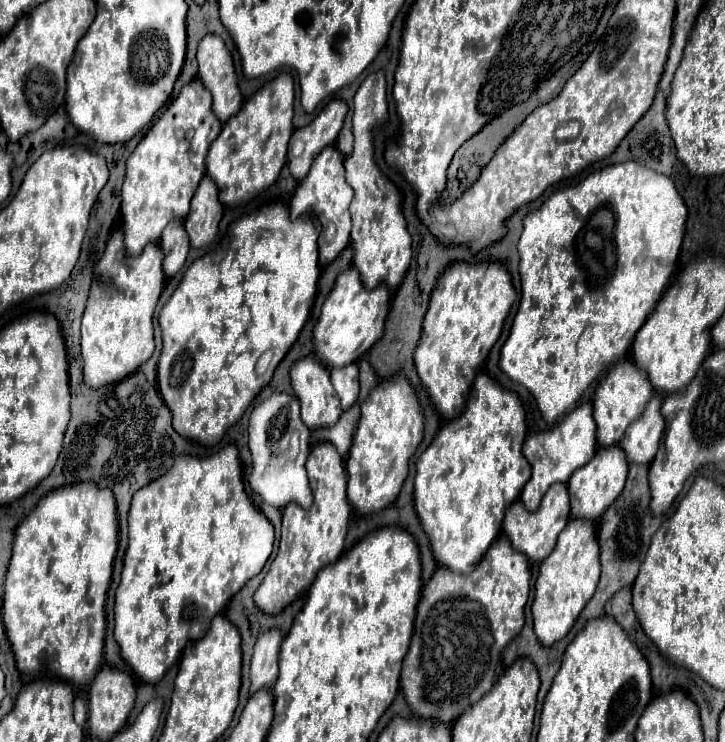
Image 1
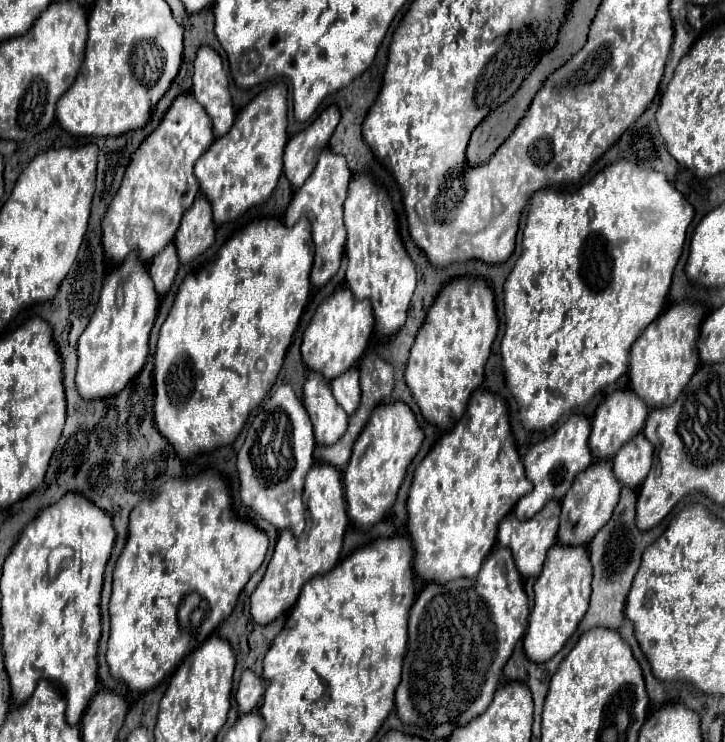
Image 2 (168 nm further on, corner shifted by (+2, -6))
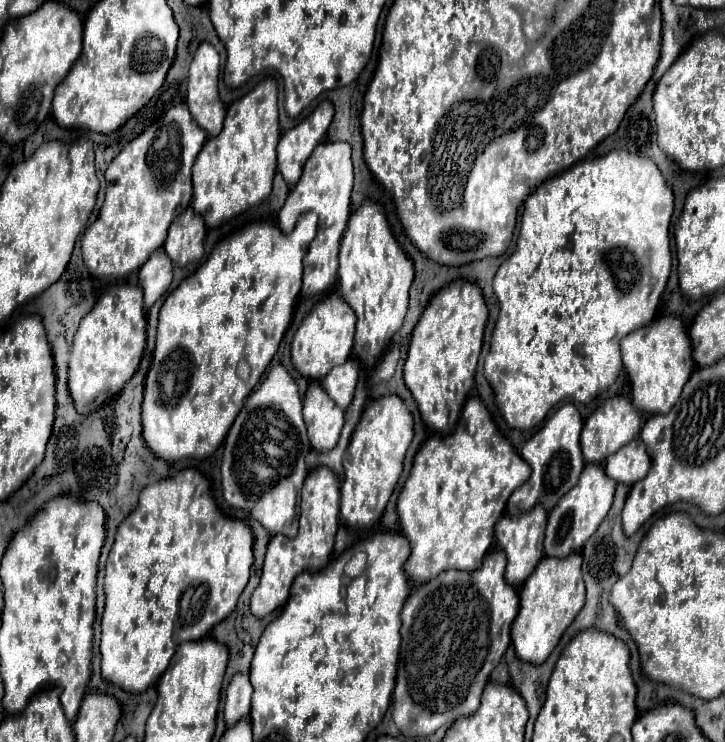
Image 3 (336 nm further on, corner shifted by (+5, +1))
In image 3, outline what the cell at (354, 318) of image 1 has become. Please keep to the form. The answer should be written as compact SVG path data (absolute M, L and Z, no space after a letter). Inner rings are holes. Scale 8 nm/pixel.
M332 294L326 300L318 302L294 334L290 348L294 368L308 380L322 380L334 366L340 366L344 364L344 360L348 360L354 340L354 328L356 314L352 312L352 308L348 308L348 304L344 304L344 300L340 300L340 294Z

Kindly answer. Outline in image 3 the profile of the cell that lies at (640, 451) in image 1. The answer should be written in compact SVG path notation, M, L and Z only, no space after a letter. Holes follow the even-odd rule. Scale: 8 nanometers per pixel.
M636 436L630 444L620 448L612 456L608 456L604 464L604 470L612 480L628 486L642 480L648 474L648 468L650 468L650 456L640 436Z

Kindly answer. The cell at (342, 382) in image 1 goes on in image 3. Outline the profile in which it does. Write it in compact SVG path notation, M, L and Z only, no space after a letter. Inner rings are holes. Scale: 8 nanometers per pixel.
M348 360L328 372L328 376L322 380L322 388L332 396L332 400L342 410L346 410L354 398L358 376L360 376L360 364L354 360Z

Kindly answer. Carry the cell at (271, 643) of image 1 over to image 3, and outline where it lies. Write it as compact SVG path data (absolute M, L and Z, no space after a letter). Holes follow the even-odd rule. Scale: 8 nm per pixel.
M236 674L226 690L226 704L224 704L224 720L226 726L234 726L236 722L248 718L248 708L252 700L252 684L246 674Z

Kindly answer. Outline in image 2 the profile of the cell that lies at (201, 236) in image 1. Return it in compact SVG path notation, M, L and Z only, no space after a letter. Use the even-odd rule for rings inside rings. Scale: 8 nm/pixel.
M201 193L191 209L185 211L181 225L175 235L175 245L181 263L189 263L203 251L207 251L215 241L215 223L209 199Z

